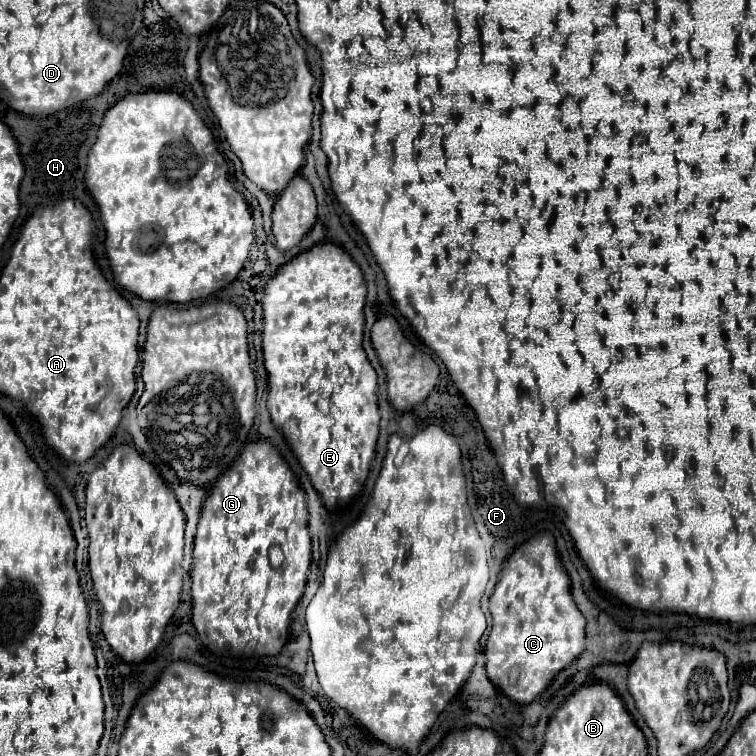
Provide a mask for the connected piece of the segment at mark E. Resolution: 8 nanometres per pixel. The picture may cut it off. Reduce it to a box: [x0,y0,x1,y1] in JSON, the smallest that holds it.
[262,243,380,511]

